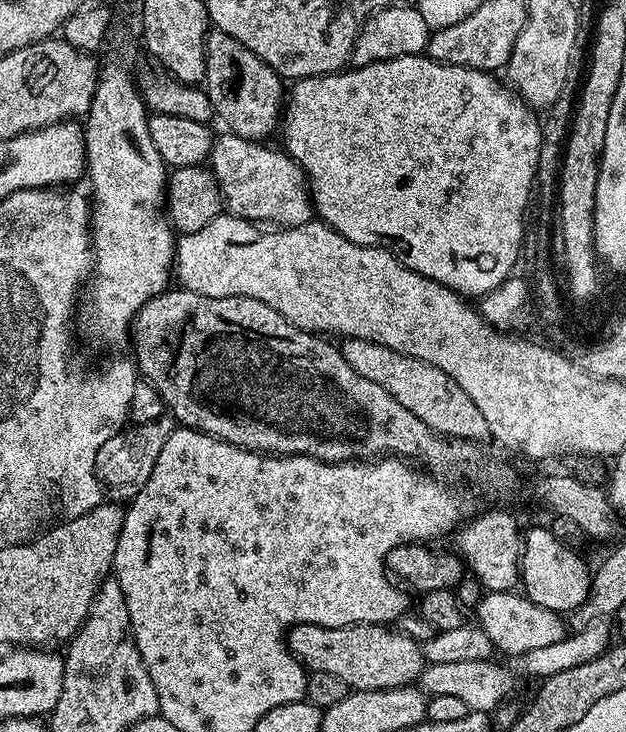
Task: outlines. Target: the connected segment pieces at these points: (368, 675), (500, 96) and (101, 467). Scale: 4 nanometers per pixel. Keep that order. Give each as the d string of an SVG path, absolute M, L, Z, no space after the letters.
M296 624L293 628L288 629L286 637L288 641L288 649L292 652L293 656L300 661L301 665L308 672L321 672L322 674L335 674L337 678L342 678L342 682L346 682L349 689L357 692L377 692L383 688L402 688L411 685L413 682L419 681L420 673L426 667L424 656L424 649L417 641L410 639L406 634L396 631L395 627L385 626L382 624L351 624L349 628L323 628L317 624Z
M424 54L376 60L353 69L353 72L341 70L326 76L305 76L295 81L291 85L290 99L282 116L282 148L304 171L312 193L315 215L338 234L350 238L350 242L371 248L385 248L410 270L445 284L453 292L459 292L461 297L487 296L513 275L512 267L516 259L520 260L522 256L523 230L526 225L524 207L528 204L528 191L531 193L536 183L536 163L539 161L541 142L542 124L539 119L536 121L537 113L503 79L495 80L496 76L491 71L443 64Z
M165 414L154 422L125 426L102 442L102 450L97 456L96 475L105 489L117 496L113 496L117 501L131 501L133 496L140 493L142 486L146 486L150 474L154 474L154 462L158 462L158 454L162 454L162 446L166 446L166 438L170 438L177 426L171 415Z

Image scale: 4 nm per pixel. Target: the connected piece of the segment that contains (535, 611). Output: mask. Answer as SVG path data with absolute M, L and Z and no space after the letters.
M515 591L489 592L481 597L480 605L476 608L475 623L489 635L494 648L506 652L509 657L543 647L555 649L566 636L564 624L560 621L563 620L561 613L546 610L523 594Z

